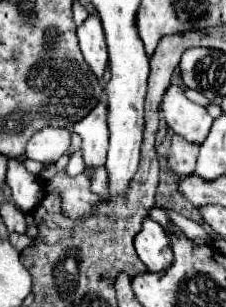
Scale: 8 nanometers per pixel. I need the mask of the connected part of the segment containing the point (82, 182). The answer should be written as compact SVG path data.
M61 171L47 183L47 191L49 189L61 191L65 215L73 217L73 219L87 217L89 211L93 211L101 203L99 197L97 199L93 197L93 193L89 189L89 173L85 173L85 171L77 177L67 177L65 171Z

